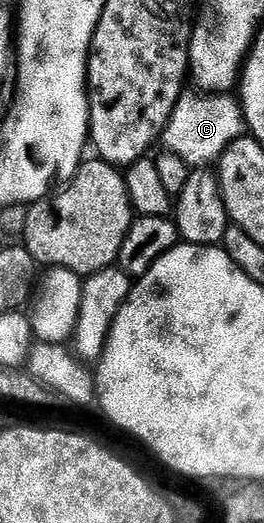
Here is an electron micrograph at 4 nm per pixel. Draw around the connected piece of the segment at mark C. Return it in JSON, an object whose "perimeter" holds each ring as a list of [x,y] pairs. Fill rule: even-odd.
{"perimeter":[[[192,92],[183,93],[178,99],[160,140],[167,151],[182,158],[190,169],[207,169],[222,157],[227,147],[247,135],[248,127],[242,105],[235,97]]]}

